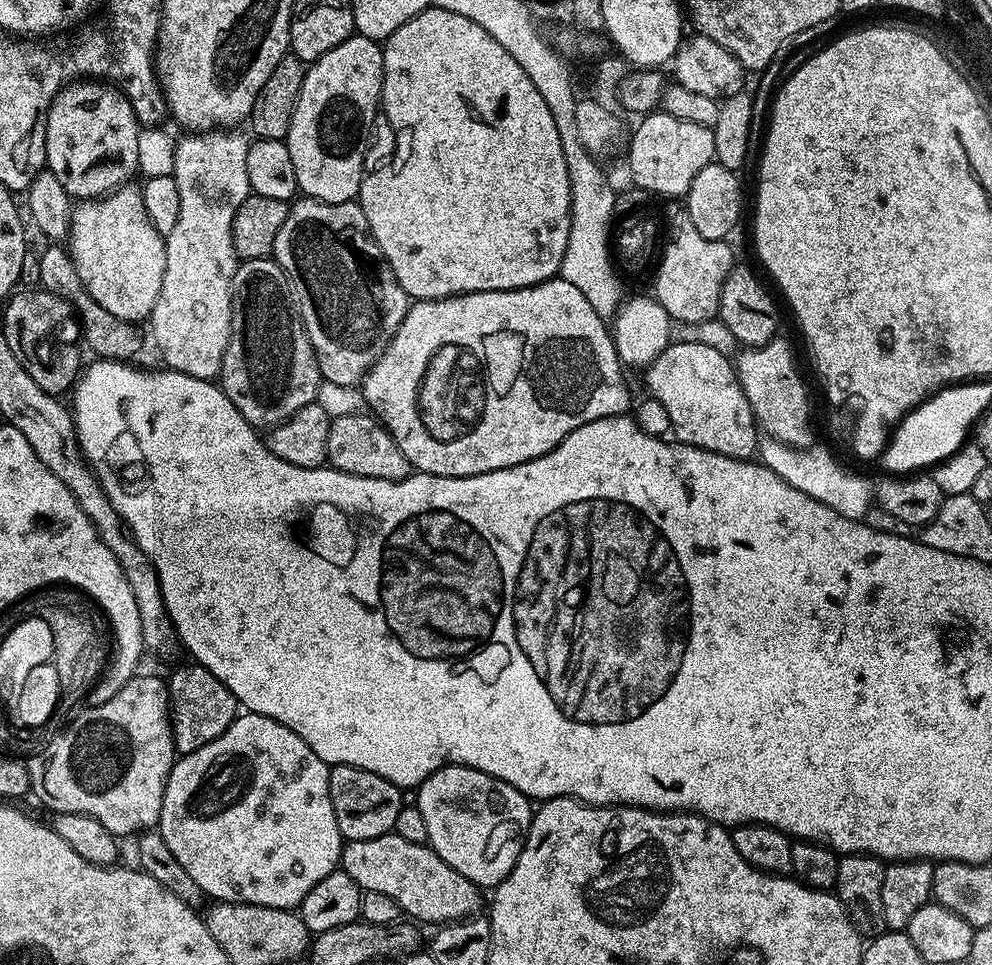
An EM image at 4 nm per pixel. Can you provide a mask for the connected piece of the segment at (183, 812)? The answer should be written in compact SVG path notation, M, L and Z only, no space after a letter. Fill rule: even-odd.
M245 711L214 742L194 750L190 754L180 756L172 765L172 772L168 775L166 790L162 798L162 814L158 825L158 833L165 840L170 853L174 854L183 869L194 878L205 897L225 904L257 904L271 908L299 909L301 902L326 874L340 868L340 856L344 853L345 838L338 830L338 818L334 818L334 806L330 802L329 765L294 734L282 722L274 722L274 718L266 718L257 712Z

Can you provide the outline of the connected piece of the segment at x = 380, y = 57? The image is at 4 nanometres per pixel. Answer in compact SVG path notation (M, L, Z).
M359 34L346 38L334 50L307 65L302 90L290 122L288 139L290 159L294 162L297 189L307 199L331 204L355 201L360 195L360 183L365 178L364 159L368 156L368 139L372 136L372 123L378 120L380 95L384 85L384 50L377 41Z

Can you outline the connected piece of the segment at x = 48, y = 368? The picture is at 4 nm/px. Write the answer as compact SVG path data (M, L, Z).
M24 286L7 297L5 304L8 305L4 308L2 335L10 350L14 350L14 358L22 362L26 374L30 374L30 378L34 378L42 390L57 398L63 397L63 392L67 393L81 375L80 352L74 345L68 344L65 348L54 349L49 356L40 356L40 343L70 315L69 303L46 291L44 287Z

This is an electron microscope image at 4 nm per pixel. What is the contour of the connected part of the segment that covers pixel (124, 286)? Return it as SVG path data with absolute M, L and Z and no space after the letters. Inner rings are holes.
M121 186L111 196L77 203L72 210L72 228L66 244L78 276L93 300L118 318L144 322L151 317L162 290L165 237L154 230L146 214L143 191L132 187Z

